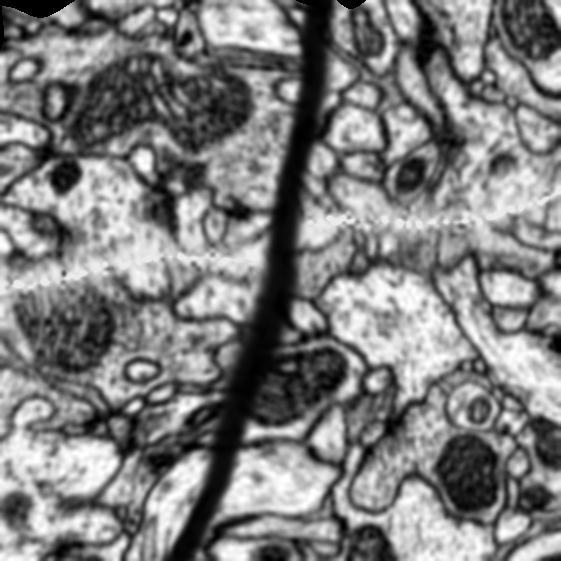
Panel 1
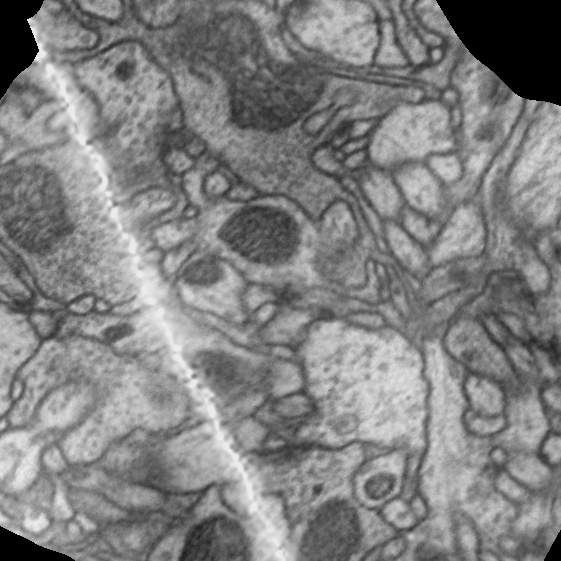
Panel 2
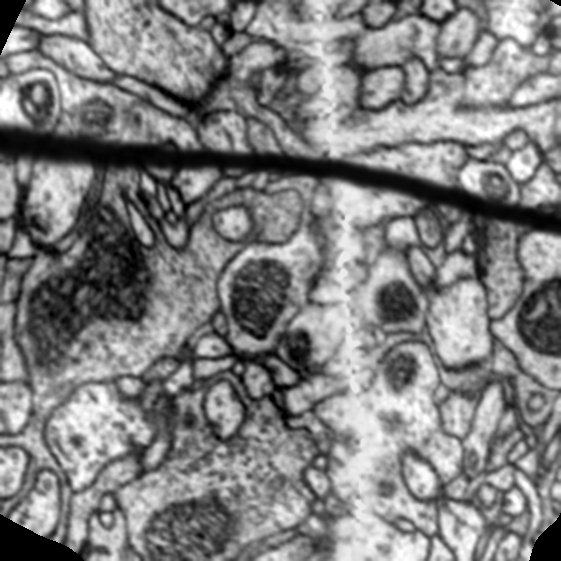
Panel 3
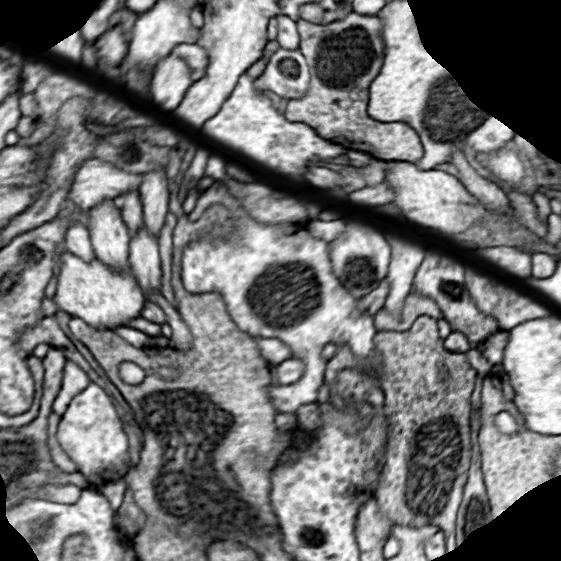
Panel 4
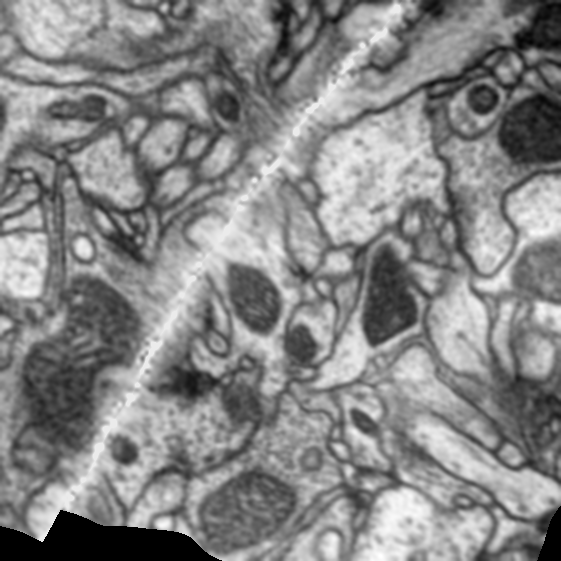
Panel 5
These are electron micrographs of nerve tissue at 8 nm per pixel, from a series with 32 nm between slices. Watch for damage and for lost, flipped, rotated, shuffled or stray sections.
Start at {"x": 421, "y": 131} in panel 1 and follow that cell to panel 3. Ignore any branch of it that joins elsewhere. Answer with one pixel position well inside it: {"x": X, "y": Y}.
{"x": 224, "y": 134}

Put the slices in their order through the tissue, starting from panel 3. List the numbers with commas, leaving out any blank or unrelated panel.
3, 2, 4, 5, 1

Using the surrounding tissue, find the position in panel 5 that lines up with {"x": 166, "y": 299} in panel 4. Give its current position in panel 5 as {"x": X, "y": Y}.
{"x": 159, "y": 224}

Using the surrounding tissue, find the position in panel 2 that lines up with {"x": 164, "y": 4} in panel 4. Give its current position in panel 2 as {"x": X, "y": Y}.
{"x": 535, "y": 451}

